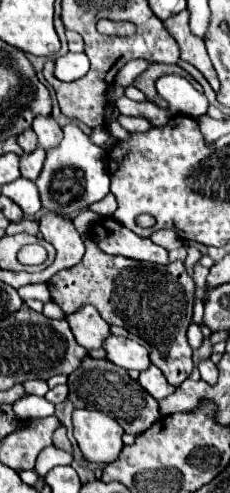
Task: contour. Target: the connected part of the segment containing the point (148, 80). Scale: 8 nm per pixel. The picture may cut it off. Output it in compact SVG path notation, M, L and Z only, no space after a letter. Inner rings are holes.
M150 64L150 66L134 80L134 86L136 86L138 90L142 90L150 102L154 102L154 82L156 82L160 76L164 76L164 74L180 74L180 76L184 76L196 90L202 90L202 86L200 86L186 70L182 70L180 66L168 66L168 64Z

